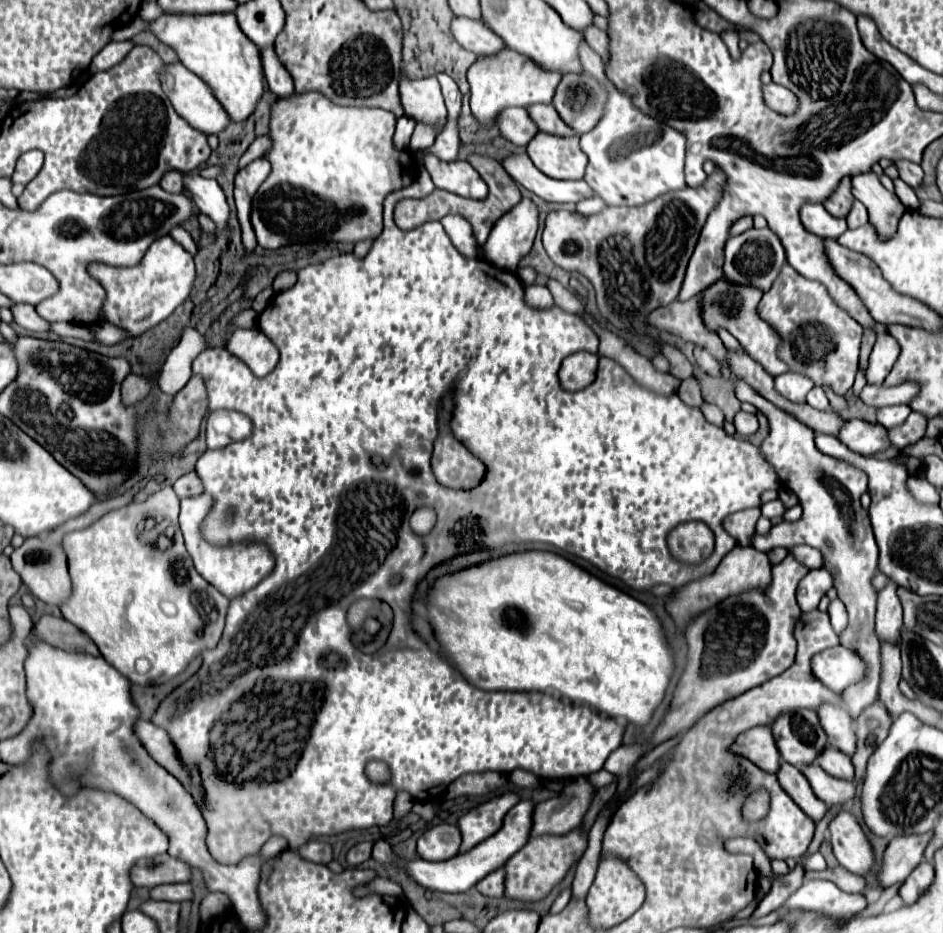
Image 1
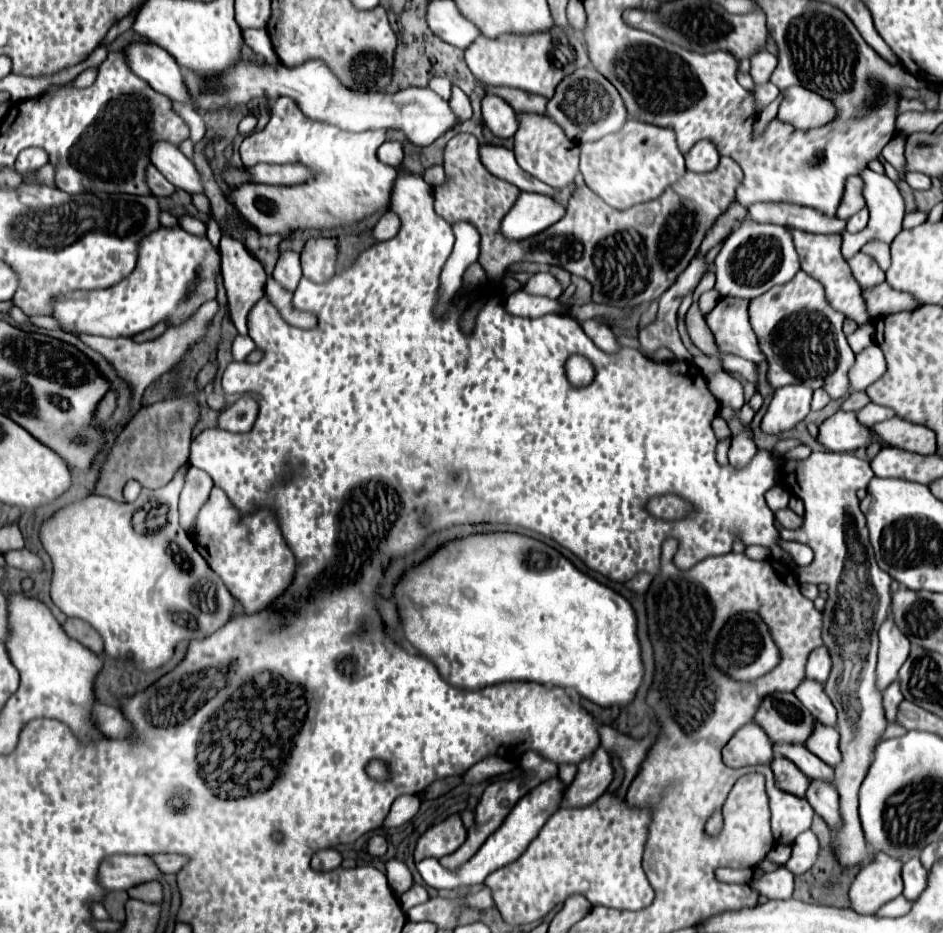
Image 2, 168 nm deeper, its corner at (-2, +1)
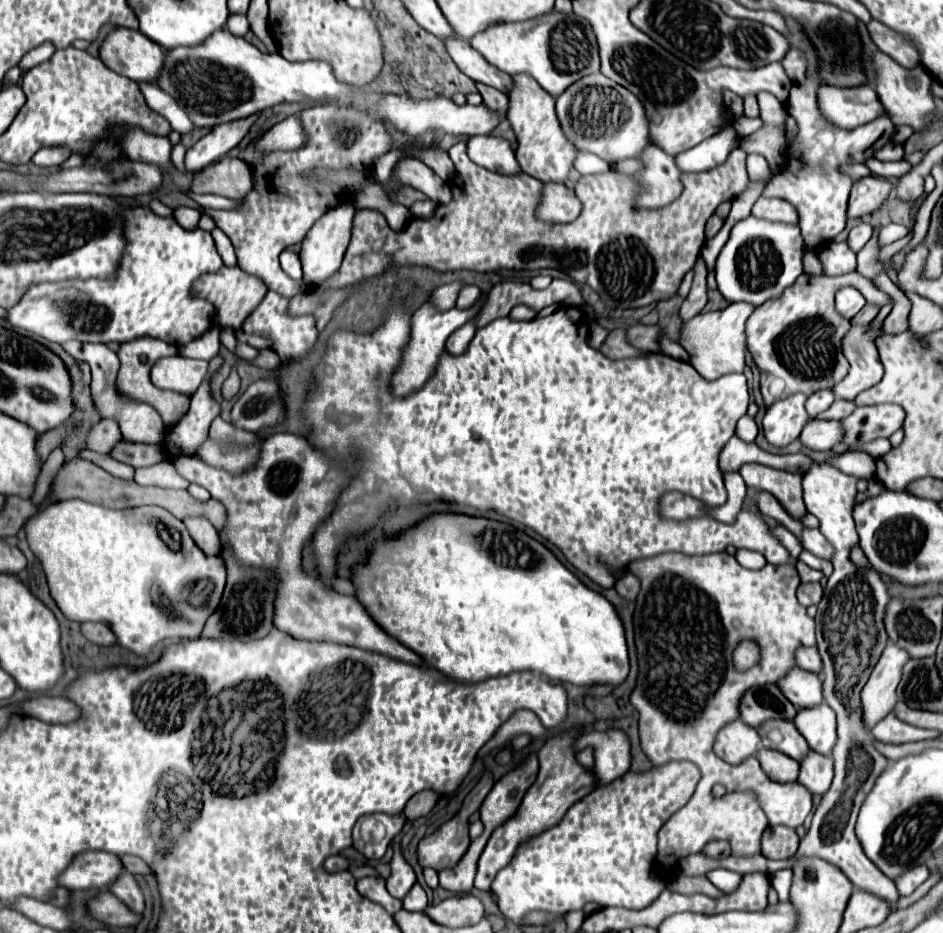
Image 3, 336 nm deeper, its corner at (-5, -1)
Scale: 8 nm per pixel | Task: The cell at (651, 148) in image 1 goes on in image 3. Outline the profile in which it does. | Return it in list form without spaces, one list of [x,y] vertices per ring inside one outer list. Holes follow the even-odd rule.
[[[648,144],[638,160],[644,166],[628,176],[638,186],[638,194],[634,196],[636,208],[664,208],[682,194],[682,172],[674,156],[666,154],[656,144]]]

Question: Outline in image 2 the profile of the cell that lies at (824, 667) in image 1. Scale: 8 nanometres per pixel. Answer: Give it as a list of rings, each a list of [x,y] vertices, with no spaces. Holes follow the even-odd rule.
[[[819,646],[819,648],[815,648],[813,654],[807,658],[805,676],[825,684],[829,672],[831,672],[831,658],[829,658],[829,652],[827,652],[825,646]]]

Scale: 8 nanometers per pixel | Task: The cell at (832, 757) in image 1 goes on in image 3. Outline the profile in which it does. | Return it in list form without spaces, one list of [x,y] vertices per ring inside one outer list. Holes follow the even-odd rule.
[[[826,704],[800,710],[794,718],[794,724],[814,752],[824,756],[832,754],[836,744],[836,714]]]

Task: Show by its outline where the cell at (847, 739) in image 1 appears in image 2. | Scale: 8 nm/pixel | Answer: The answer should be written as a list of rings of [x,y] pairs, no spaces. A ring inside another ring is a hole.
[[[805,678],[793,694],[799,698],[799,702],[803,702],[803,706],[807,706],[807,710],[811,710],[815,720],[819,720],[823,724],[829,724],[829,726],[835,726],[837,710],[833,708],[831,700],[823,692],[821,682],[813,682],[813,680]]]

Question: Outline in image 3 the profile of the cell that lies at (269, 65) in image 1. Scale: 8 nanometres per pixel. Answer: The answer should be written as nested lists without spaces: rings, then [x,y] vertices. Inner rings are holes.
[[[230,14],[228,30],[230,30],[234,36],[244,36],[244,34],[250,30],[246,16],[232,16],[232,14]]]

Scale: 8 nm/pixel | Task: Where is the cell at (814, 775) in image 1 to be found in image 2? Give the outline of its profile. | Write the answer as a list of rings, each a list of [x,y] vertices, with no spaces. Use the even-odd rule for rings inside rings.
[[[775,744],[775,752],[795,762],[795,766],[807,776],[807,778],[821,778],[821,780],[833,780],[833,768],[827,766],[823,760],[819,760],[815,754],[811,754],[805,746],[791,746],[791,744]]]

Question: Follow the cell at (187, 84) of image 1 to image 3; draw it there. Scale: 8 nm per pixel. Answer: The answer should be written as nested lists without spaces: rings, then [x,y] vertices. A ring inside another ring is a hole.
[[[116,28],[100,46],[100,60],[134,82],[156,84],[164,68],[166,50],[138,30]]]

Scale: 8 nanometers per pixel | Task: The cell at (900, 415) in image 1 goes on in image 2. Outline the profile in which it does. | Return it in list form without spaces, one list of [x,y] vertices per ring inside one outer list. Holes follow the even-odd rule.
[[[867,404],[863,406],[859,412],[857,412],[857,420],[867,426],[867,428],[873,428],[877,422],[883,422],[883,420],[889,420],[893,418],[895,412],[891,408],[885,408],[885,406],[879,406],[879,404]]]

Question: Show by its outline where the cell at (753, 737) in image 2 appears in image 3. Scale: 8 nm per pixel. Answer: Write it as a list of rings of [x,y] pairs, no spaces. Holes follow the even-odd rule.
[[[734,720],[734,724],[728,724],[718,734],[714,752],[728,764],[740,764],[746,758],[754,756],[758,752],[758,746],[760,734],[756,732],[756,728],[750,728],[742,720]]]

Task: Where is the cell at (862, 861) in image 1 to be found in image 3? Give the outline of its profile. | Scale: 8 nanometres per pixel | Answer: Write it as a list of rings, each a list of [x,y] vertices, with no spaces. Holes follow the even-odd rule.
[[[810,752],[806,760],[800,764],[800,776],[798,782],[808,788],[810,794],[824,796],[832,784],[832,758],[826,758],[818,752]]]

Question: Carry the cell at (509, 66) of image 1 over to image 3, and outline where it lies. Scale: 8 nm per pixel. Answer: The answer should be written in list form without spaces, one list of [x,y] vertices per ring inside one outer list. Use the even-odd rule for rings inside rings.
[[[550,12],[526,22],[496,24],[496,28],[488,28],[486,32],[474,36],[470,40],[470,46],[480,52],[490,66],[510,76],[532,76],[554,98],[582,76],[600,70],[594,34],[586,22],[578,22],[576,14]]]

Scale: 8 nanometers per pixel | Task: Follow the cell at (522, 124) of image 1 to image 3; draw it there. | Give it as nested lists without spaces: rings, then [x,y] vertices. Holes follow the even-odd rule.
[[[476,84],[478,86],[478,92],[482,94],[484,98],[484,104],[500,116],[500,120],[506,120],[506,114],[508,114],[508,96],[502,96],[502,92],[498,92],[496,88],[486,88],[484,84]]]

